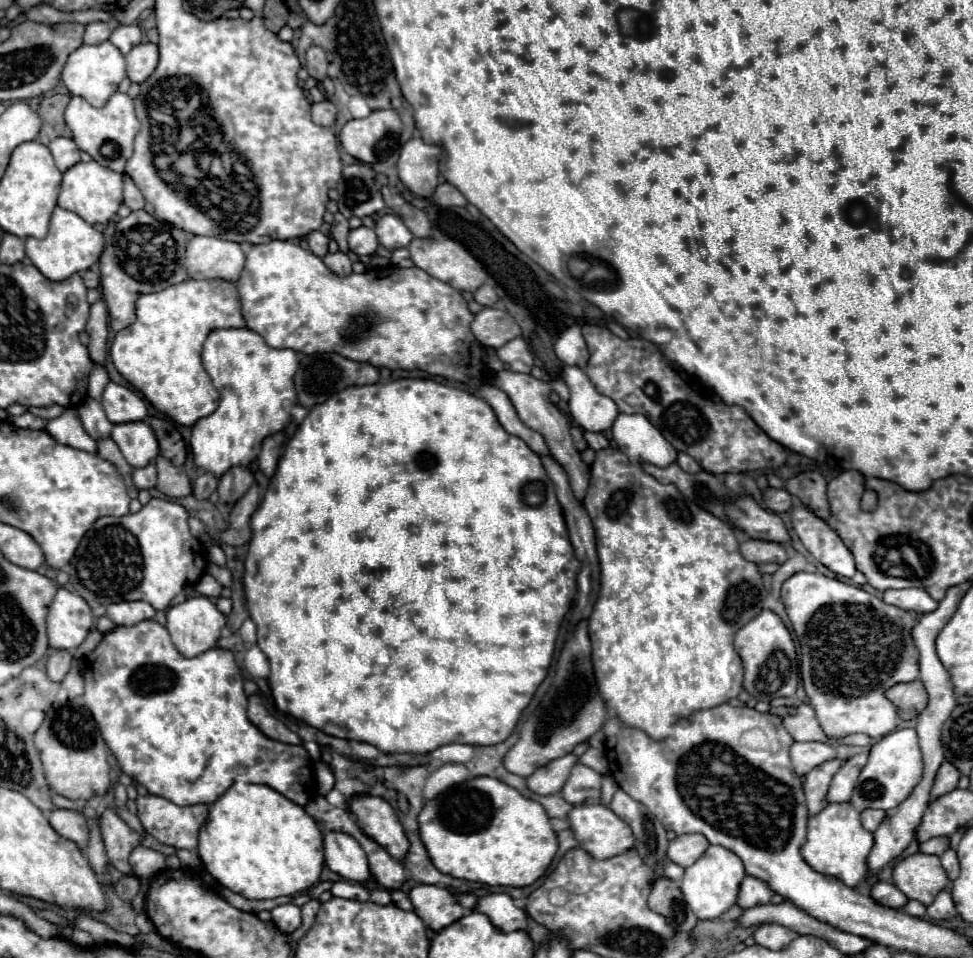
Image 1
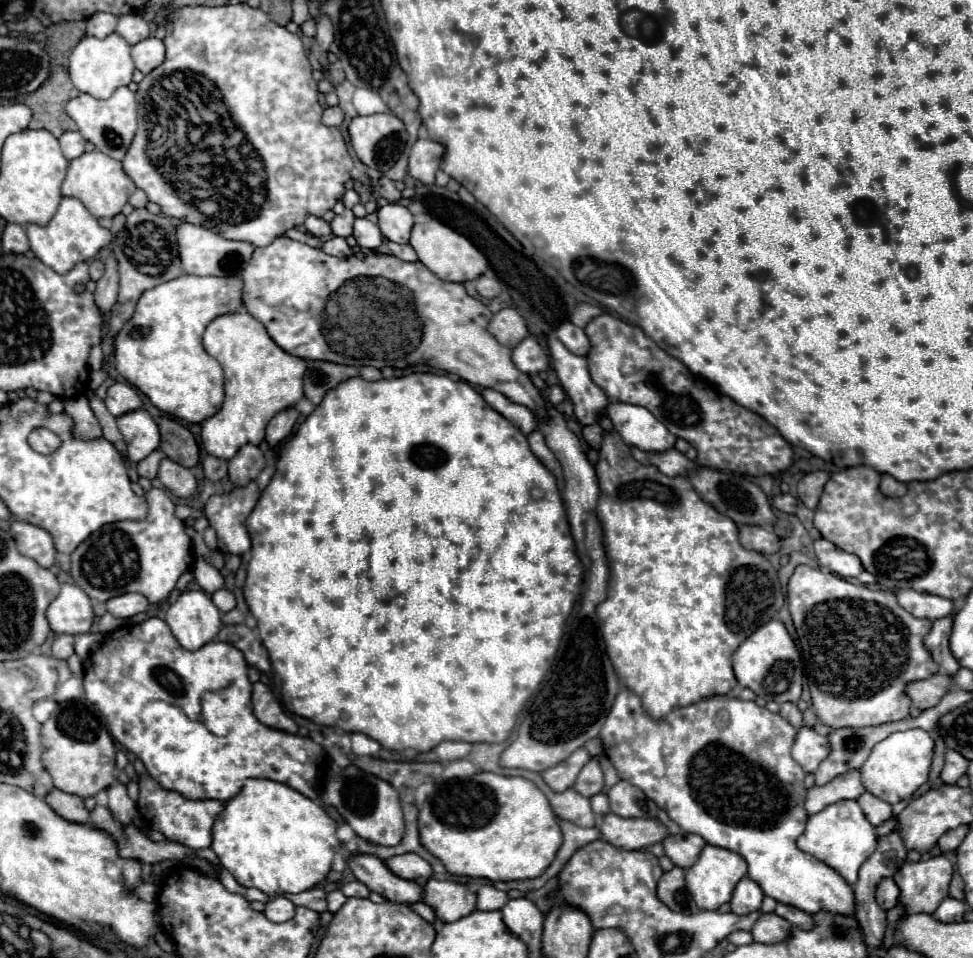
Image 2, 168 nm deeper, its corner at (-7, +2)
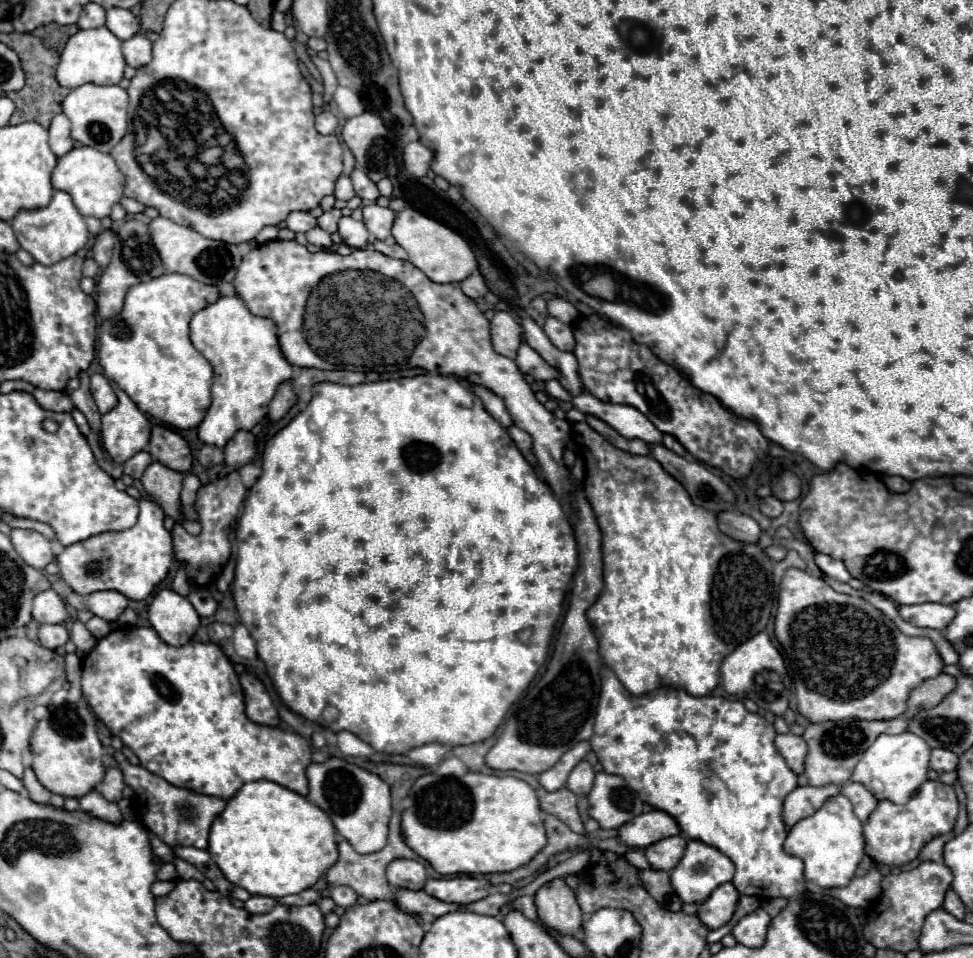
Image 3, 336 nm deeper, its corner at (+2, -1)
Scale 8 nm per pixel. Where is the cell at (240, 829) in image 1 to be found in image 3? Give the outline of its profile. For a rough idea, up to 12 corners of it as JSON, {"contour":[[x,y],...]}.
{"contour":[[247,782],[209,832],[229,882],[281,898],[335,864],[305,796]]}

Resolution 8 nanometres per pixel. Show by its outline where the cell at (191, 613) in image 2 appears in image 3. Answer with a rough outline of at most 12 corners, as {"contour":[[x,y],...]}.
{"contour":[[173,590],[149,604],[151,628],[171,646],[201,626],[193,604]]}

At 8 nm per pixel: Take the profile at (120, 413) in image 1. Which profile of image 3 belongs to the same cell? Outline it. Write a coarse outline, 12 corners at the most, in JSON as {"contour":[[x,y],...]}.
{"contour":[[91,376],[91,392],[101,414],[117,406],[109,380]]}

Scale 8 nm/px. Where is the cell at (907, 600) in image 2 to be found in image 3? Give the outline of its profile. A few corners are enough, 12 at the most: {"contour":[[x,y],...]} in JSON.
{"contour":[[925,602],[899,606],[915,626],[943,630],[955,608]]}

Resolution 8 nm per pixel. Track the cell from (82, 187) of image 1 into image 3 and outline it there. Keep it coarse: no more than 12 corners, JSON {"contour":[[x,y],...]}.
{"contour":[[79,146],[57,160],[51,184],[83,216],[105,218],[125,176],[111,154]]}

